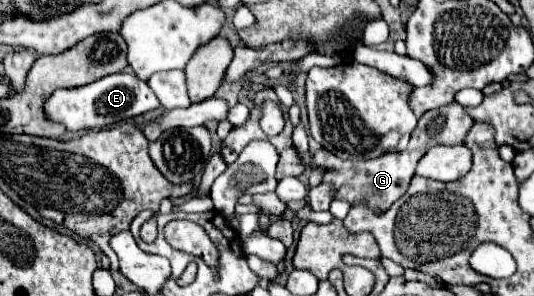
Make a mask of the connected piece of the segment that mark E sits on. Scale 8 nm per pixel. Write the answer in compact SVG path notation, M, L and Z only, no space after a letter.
M110 74L106 78L100 78L88 86L78 88L60 88L48 100L44 100L44 114L48 120L62 124L68 132L78 132L86 128L102 128L110 124L118 124L122 120L146 114L160 108L158 98L150 92L148 84L134 74Z

